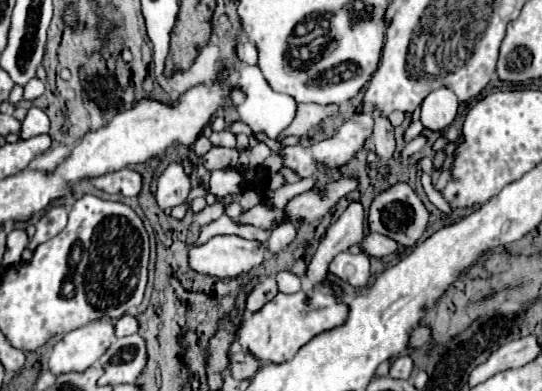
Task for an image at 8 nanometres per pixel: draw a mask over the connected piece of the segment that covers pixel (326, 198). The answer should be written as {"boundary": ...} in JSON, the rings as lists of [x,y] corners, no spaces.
{"boundary":[[[343,176],[339,180],[325,184],[323,188],[313,188],[309,192],[303,192],[287,204],[289,220],[291,222],[295,220],[313,222],[317,218],[323,218],[331,208],[335,208],[335,204],[343,196],[357,190],[357,186],[359,186],[359,180],[355,176]]]}

